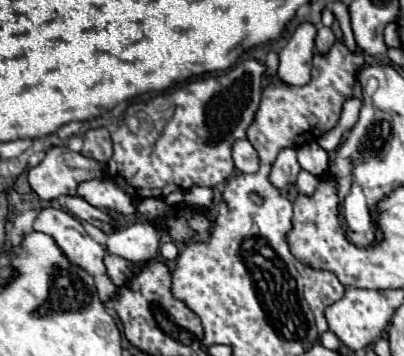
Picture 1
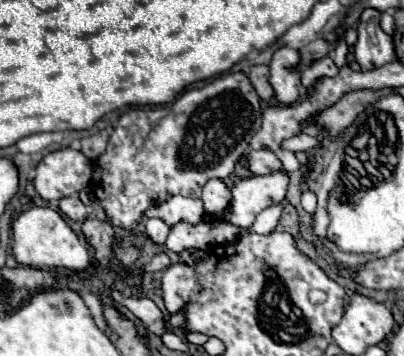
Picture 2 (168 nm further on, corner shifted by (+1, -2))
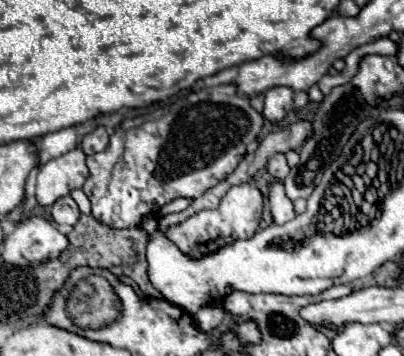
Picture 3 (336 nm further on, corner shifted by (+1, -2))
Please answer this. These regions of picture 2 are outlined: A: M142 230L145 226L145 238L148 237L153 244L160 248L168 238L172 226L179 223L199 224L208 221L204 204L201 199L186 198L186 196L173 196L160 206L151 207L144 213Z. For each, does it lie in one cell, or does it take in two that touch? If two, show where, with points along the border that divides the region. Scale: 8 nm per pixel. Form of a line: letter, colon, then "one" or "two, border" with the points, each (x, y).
A: two, border (145, 218), (158, 217), (169, 229)

